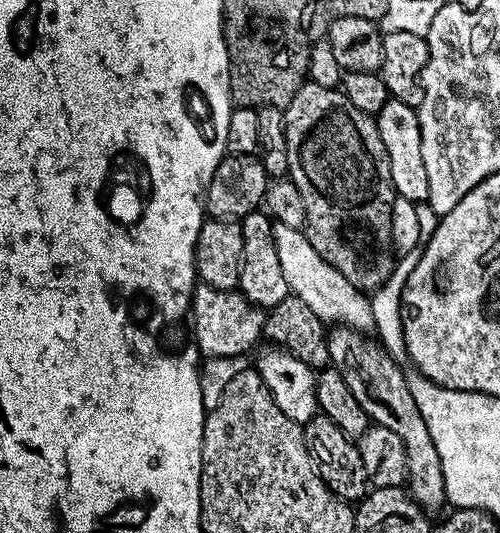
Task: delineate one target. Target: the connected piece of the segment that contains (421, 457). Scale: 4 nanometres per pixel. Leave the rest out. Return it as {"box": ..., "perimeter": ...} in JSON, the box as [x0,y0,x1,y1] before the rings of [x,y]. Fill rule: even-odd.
{"box":[328,327,448,514],"perimeter":[[[333,327],[328,333],[329,361],[344,375],[346,386],[354,390],[354,398],[358,398],[362,410],[366,410],[369,421],[386,426],[386,430],[394,430],[394,434],[402,438],[408,463],[407,491],[425,512],[435,514],[440,507],[445,507],[448,495],[446,482],[442,478],[442,462],[438,458],[438,450],[434,450],[434,438],[430,438],[430,430],[426,430],[426,422],[422,422],[422,414],[414,403],[414,394],[410,394],[401,361],[395,360],[375,339],[368,338],[354,328]]]}

